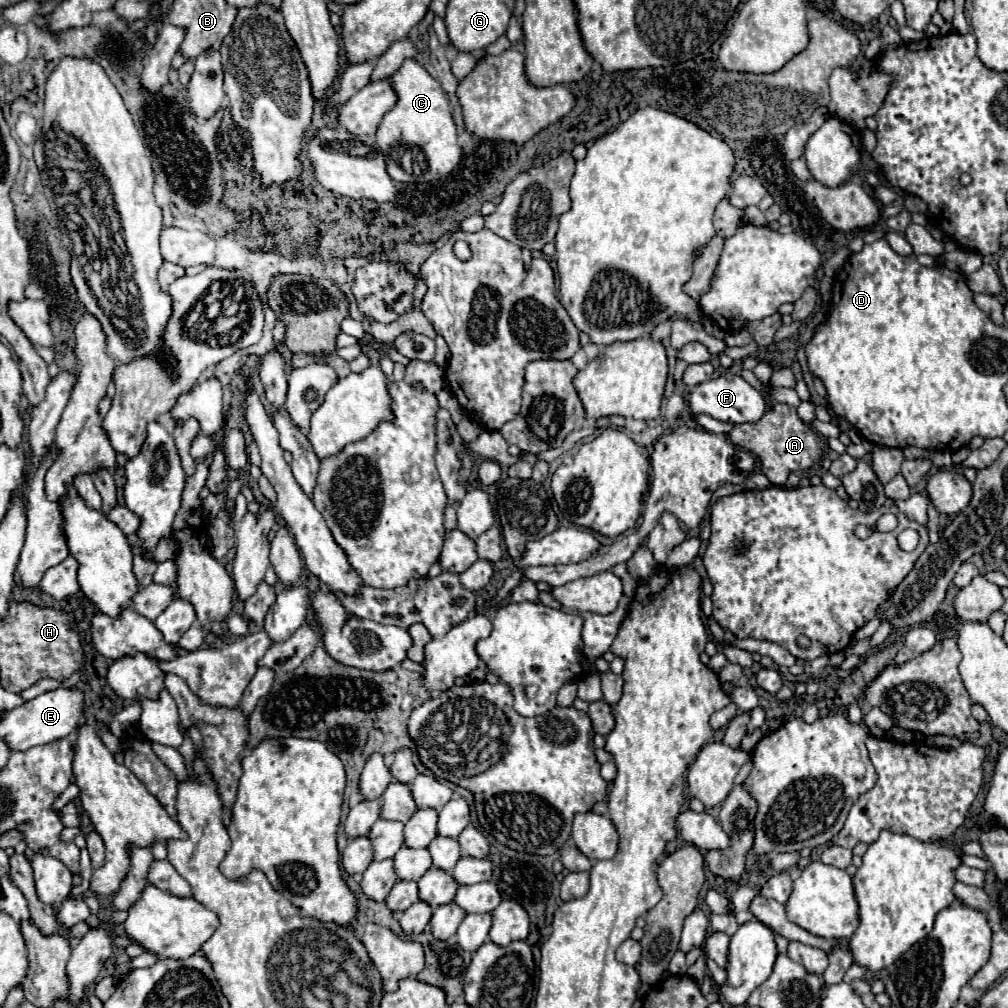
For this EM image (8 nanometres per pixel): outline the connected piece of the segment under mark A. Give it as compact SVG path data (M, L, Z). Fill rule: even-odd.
M788 404L766 406L764 416L754 424L734 424L734 428L728 432L728 438L736 446L748 450L758 460L760 470L768 476L772 484L786 484L790 472L808 470L826 452L826 440L808 424L804 424L798 418L796 408Z

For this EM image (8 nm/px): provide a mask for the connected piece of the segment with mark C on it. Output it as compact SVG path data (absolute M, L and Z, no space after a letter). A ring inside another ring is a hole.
M414 58L402 62L390 76L390 84L396 92L396 104L384 114L376 130L376 144L384 154L386 172L396 182L436 182L446 178L462 158L446 92Z

